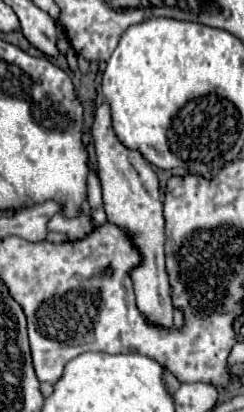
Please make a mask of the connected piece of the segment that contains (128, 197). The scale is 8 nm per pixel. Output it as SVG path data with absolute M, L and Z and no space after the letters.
M108 103L96 109L92 135L94 135L94 147L96 147L96 157L98 157L98 177L102 183L104 209L106 209L108 221L126 231L132 245L138 249L142 257L142 261L130 271L130 279L134 283L136 307L150 325L172 329L174 307L172 307L172 297L170 297L168 273L164 265L166 235L164 235L164 215L162 215L162 201L160 201L160 191L158 191L158 177L152 165L138 151L132 151L118 141L112 129Z

